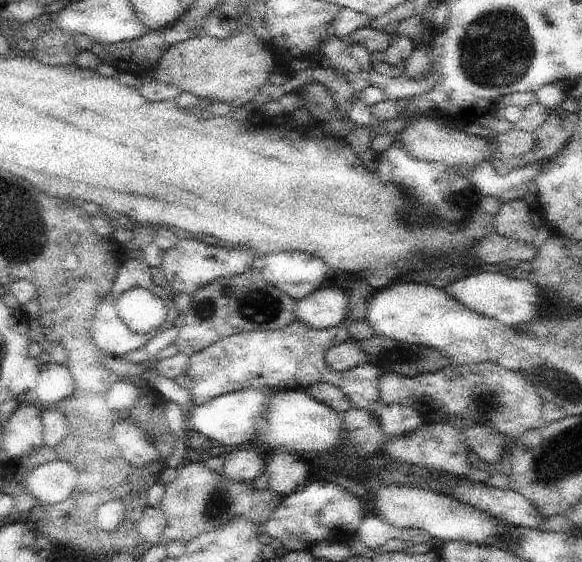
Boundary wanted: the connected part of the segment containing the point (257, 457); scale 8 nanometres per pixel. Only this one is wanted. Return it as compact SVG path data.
M255 448L231 451L223 459L223 474L234 482L253 483L265 471L265 454Z

